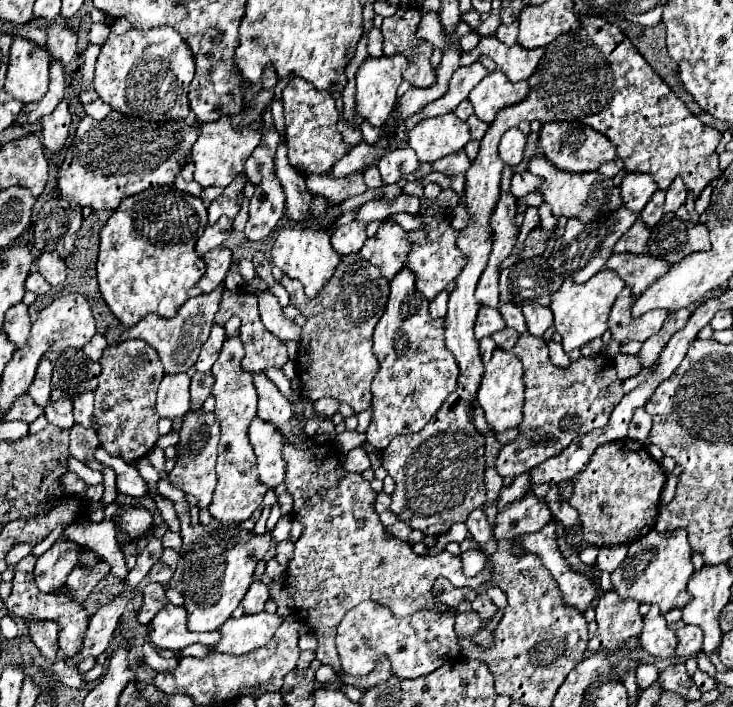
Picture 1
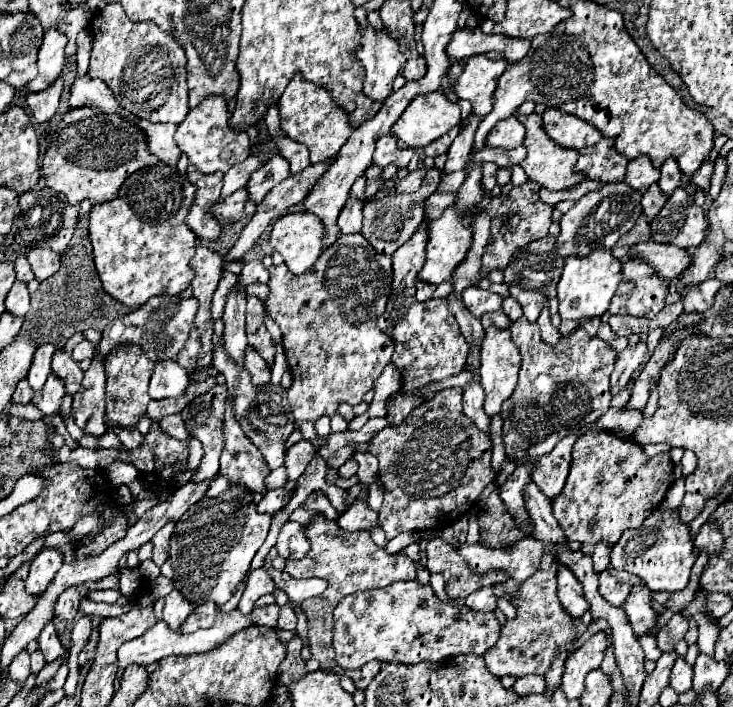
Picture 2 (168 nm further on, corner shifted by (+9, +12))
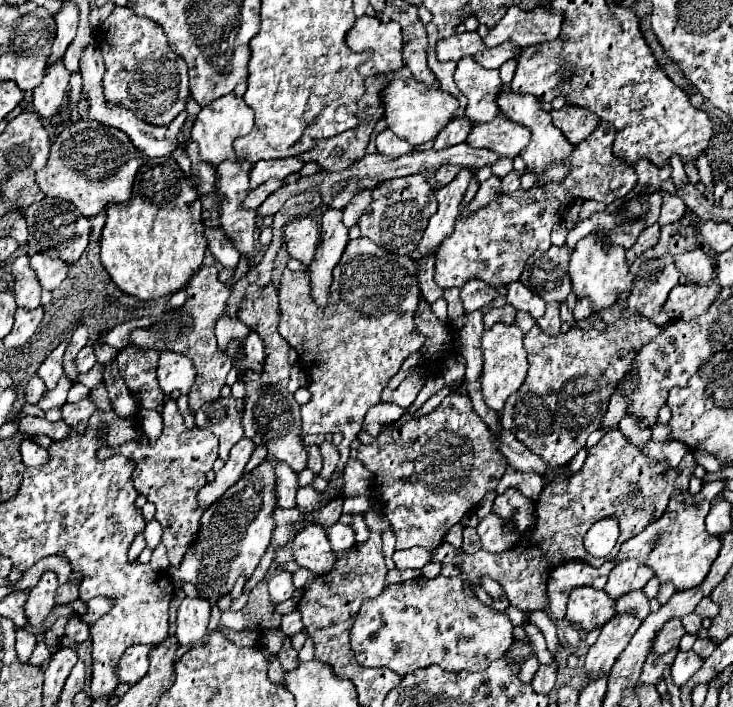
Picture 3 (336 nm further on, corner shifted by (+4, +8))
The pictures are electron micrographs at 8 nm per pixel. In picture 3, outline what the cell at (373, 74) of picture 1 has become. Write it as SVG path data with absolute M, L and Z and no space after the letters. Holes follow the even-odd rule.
M370 16L356 18L352 28L346 32L347 43L357 43L353 46L358 51L372 50L370 58L358 68L362 76L390 74L404 66L402 62L404 42L402 42L402 28L398 22L384 24L378 18Z

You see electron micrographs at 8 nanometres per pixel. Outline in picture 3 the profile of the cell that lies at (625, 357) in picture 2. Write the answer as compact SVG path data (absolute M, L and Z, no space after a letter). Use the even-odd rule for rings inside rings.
M614 392L610 398L610 408L602 418L602 428L618 428L618 422L626 414L626 396L620 392Z

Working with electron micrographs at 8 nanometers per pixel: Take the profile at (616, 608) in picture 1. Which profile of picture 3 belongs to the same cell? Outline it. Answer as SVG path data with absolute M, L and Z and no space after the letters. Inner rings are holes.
M622 560L612 568L604 590L608 592L608 596L620 598L626 592L642 590L652 576L654 576L652 568L640 564L638 560Z

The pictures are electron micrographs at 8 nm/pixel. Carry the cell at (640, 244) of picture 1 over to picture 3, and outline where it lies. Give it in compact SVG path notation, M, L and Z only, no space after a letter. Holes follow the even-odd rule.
M658 224L646 228L646 232L642 232L642 236L638 236L636 244L626 252L626 260L628 260L628 264L632 264L644 250L652 248L652 246L658 242L658 238L660 238L660 226L658 226Z

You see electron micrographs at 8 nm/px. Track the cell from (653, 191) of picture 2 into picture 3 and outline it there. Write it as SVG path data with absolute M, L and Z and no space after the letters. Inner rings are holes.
M664 192L662 196L664 196L664 204L662 204L660 218L658 218L658 224L660 224L660 226L680 220L680 218L684 216L684 212L686 212L686 204L684 204L684 200L682 200L678 194L668 194L668 192Z

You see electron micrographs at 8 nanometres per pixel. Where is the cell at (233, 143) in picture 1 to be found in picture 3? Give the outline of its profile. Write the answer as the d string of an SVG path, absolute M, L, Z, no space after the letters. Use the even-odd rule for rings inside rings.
M226 94L214 102L210 102L208 106L204 106L194 122L192 128L192 140L200 146L200 156L202 160L206 160L212 166L218 166L224 160L234 160L238 162L238 158L234 156L234 140L238 136L244 136L246 132L250 132L254 124L254 112L252 108L246 106L246 102L236 96L236 94Z

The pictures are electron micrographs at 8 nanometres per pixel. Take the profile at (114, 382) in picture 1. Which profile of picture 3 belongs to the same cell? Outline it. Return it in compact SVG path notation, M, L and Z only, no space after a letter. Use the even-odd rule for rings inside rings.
M128 346L118 352L116 364L120 368L120 376L132 392L132 398L140 404L140 408L156 408L164 400L164 392L156 380L158 368L158 352L144 350L138 346Z

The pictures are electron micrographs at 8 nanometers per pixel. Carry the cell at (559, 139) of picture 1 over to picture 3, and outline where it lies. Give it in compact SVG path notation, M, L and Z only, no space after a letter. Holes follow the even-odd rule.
M564 106L560 110L552 110L552 124L564 132L564 136L576 146L598 126L598 116L588 108L580 106Z

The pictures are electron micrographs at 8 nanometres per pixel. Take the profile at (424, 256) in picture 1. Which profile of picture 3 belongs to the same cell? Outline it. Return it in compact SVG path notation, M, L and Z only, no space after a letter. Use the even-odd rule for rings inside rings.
M600 122L596 132L592 132L586 140L582 140L574 152L564 160L564 166L568 168L568 176L560 182L548 182L548 184L536 184L530 190L518 188L512 194L498 194L486 208L474 212L468 218L460 218L456 222L454 232L442 240L442 244L436 250L436 282L442 288L452 288L452 286L462 286L470 278L480 278L492 288L496 286L506 286L514 280L520 278L526 260L536 252L536 250L548 250L550 248L550 232L552 228L564 220L564 212L568 204L574 198L588 198L588 192L596 192L596 200L600 202L614 202L622 196L626 196L634 186L636 186L636 172L634 166L626 166L624 160L612 156L612 142L616 136L616 128L610 122Z

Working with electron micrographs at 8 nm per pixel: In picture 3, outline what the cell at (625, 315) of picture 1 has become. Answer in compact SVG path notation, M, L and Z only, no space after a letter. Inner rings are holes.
M678 222L662 226L662 234L660 234L658 244L654 248L648 248L630 266L630 272L634 274L634 288L632 288L632 294L628 298L628 308L642 312L642 316L646 316L646 318L652 318L658 312L662 312L662 306L664 306L670 290L678 284L678 280L682 276L676 268L674 256L678 256L682 252L696 250L696 248L698 248L698 238L696 238L696 228L694 226L682 226Z

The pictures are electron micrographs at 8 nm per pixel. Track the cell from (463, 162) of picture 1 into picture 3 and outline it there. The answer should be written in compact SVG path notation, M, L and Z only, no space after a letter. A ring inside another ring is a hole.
M454 118L444 132L440 132L436 136L436 142L434 142L434 148L446 148L446 146L454 146L454 144L460 144L466 140L468 132L472 128L472 122L468 118Z

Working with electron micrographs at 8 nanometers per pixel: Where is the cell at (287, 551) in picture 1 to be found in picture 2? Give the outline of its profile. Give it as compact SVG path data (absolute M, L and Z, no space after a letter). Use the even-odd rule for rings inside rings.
M285 522L277 544L275 544L277 552L281 558L301 558L305 556L305 552L309 550L309 540L305 540L303 534L303 526L297 522Z

